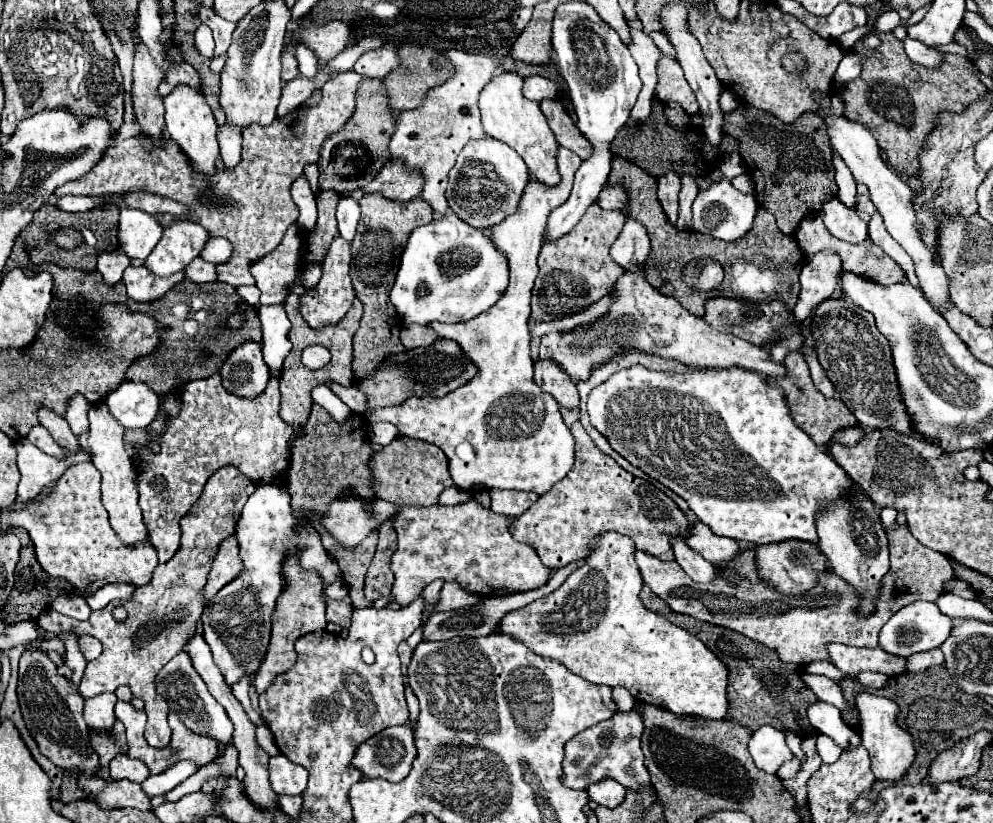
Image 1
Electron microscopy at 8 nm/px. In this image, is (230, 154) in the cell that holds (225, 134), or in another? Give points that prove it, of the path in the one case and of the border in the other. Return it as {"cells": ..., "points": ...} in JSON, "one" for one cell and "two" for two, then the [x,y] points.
{"cells":"one","points":[[228,144]]}

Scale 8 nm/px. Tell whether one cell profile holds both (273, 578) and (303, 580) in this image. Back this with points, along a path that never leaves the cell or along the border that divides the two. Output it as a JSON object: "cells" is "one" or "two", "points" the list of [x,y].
{"cells":"two","points":[[279,598],[283,594],[284,588],[286,588],[287,584],[287,578],[284,578],[284,573],[282,570],[284,561],[286,560]]}

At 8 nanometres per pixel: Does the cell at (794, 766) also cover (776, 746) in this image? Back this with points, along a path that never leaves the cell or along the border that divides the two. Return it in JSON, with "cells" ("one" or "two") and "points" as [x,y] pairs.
{"cells":"two","points":[[777,774],[779,767],[783,765],[783,763],[786,763],[787,761],[790,761],[791,759],[794,759],[796,757]]}

